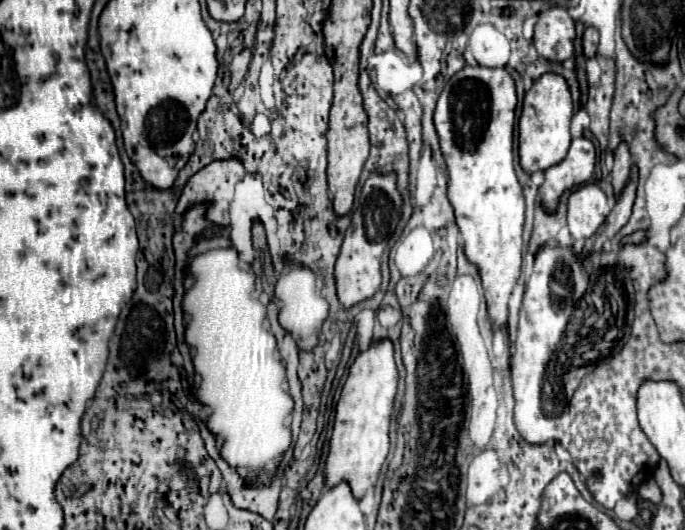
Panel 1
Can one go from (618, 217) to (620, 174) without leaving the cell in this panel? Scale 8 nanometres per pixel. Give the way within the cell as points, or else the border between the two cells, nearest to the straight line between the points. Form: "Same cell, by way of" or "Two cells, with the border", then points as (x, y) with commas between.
Two cells, with the border (616, 194), (621, 193), (623, 187), (625, 187), (625, 185), (629, 182), (632, 164)

